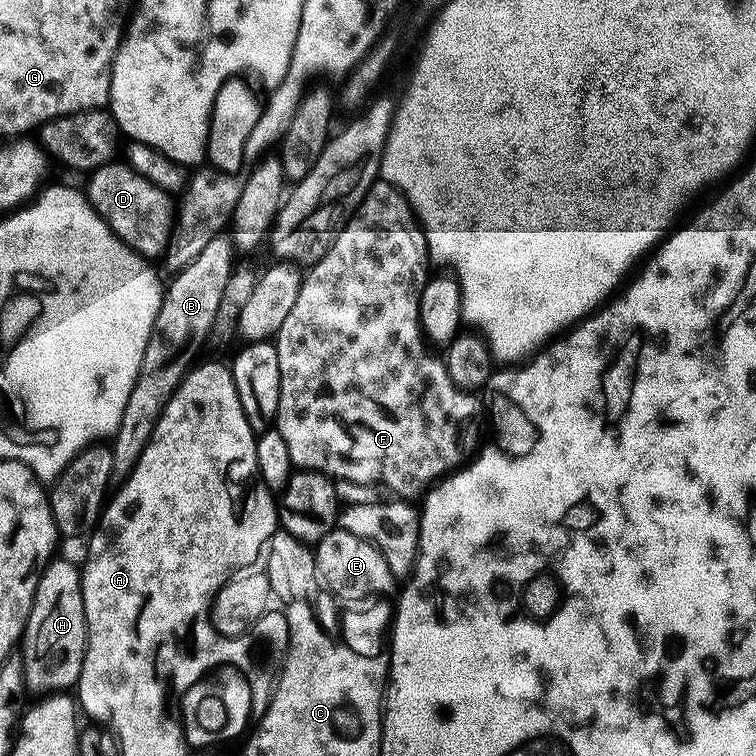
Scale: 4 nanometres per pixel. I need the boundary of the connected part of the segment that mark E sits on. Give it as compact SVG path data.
M342 527L333 529L330 534L326 534L321 540L317 541L314 548L314 563L323 585L333 596L341 601L348 601L348 604L361 603L364 598L376 598L379 596L388 596L392 590L395 591L396 578L390 574L390 568L386 565L386 560L373 544L366 542L357 535L350 534Z

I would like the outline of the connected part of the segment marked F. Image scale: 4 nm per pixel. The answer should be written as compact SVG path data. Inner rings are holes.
M383 178L376 179L364 201L357 206L356 213L337 234L336 241L330 246L328 253L307 269L300 282L298 302L294 302L286 322L282 322L274 337L280 371L280 393L274 427L282 434L286 447L290 449L290 458L297 469L322 472L336 480L349 480L359 484L384 484L397 497L413 498L412 496L416 495L419 497L429 485L446 476L461 463L460 431L464 428L464 420L472 416L471 410L464 408L469 393L454 383L443 359L431 352L433 349L420 325L420 292L429 275L428 243L416 213L408 205L408 199L400 193L399 188L386 183Z

